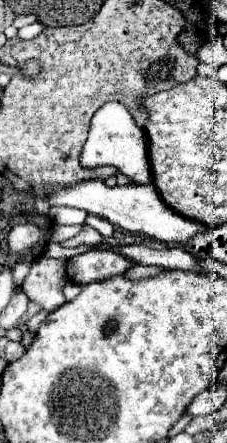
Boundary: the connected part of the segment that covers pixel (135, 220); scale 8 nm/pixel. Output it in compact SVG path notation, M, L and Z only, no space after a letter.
M86 180L80 182L72 188L62 188L60 192L50 192L48 196L44 196L44 200L48 200L52 206L74 206L74 208L82 208L88 214L96 214L100 218L106 218L108 222L112 222L114 226L126 230L126 232L142 232L158 242L170 244L184 244L188 240L192 240L196 234L206 232L208 226L200 224L196 220L188 220L184 216L180 216L178 212L172 212L172 208L168 208L160 196L156 194L156 188L152 184L148 186L140 186L140 184L128 184L128 186L114 186L108 188L102 180Z

